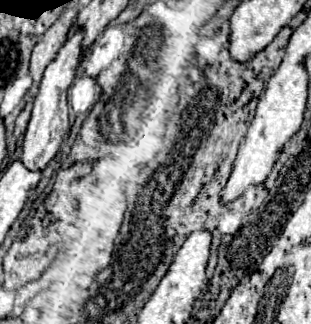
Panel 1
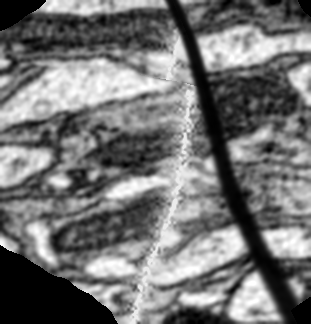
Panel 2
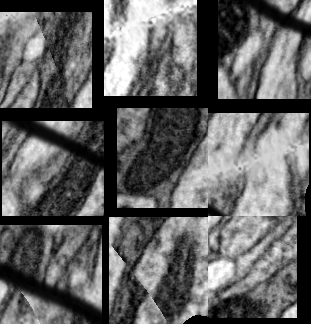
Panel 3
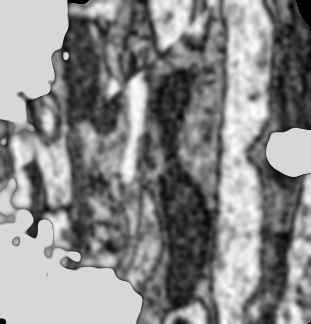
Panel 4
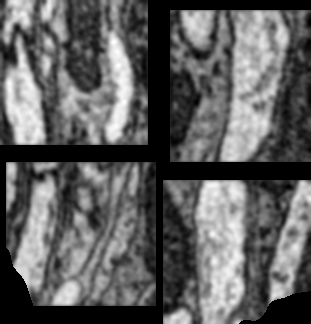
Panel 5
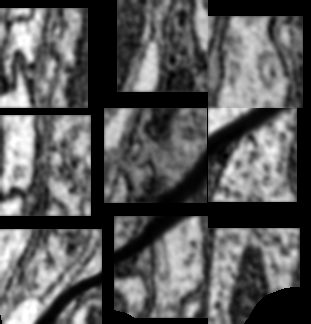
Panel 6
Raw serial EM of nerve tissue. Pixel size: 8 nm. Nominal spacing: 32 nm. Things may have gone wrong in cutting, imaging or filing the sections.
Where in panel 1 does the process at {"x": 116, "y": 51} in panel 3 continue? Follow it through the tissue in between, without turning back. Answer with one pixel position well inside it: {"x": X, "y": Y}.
{"x": 18, "y": 183}

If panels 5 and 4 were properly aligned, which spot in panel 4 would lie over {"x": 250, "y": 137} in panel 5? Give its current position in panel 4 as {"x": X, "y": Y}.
{"x": 248, "y": 127}

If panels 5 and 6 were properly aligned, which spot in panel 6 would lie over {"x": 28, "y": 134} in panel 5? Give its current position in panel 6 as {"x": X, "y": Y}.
{"x": 18, "y": 148}

